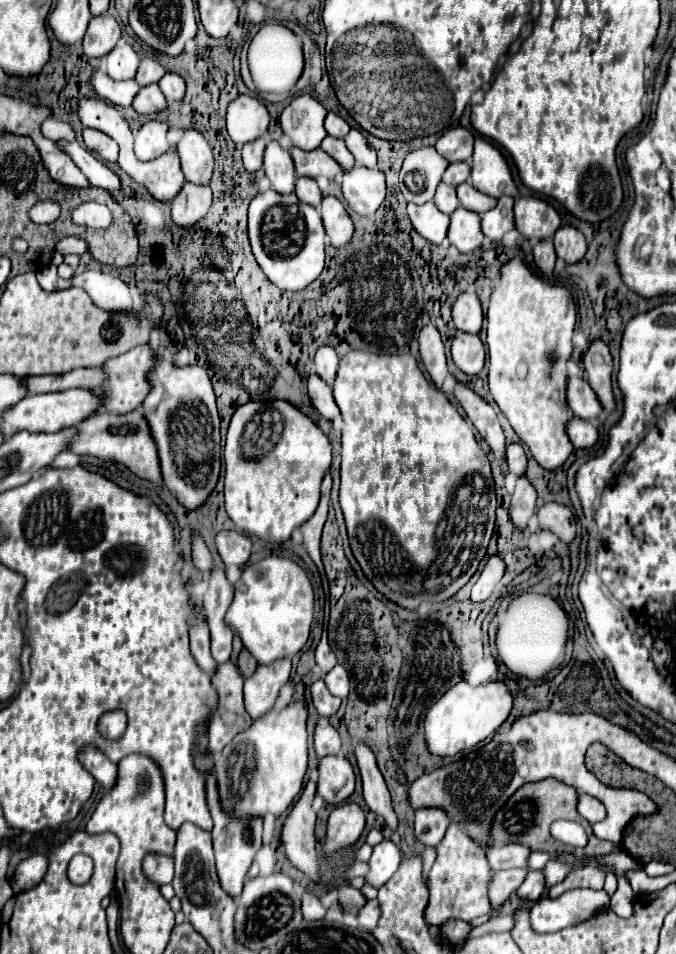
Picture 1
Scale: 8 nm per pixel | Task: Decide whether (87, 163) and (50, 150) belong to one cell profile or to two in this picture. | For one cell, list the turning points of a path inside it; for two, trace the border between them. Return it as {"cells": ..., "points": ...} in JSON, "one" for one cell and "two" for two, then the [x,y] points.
{"cells":"two","points":[[57,141],[60,144],[61,150],[70,155],[78,169],[86,176],[90,189]]}

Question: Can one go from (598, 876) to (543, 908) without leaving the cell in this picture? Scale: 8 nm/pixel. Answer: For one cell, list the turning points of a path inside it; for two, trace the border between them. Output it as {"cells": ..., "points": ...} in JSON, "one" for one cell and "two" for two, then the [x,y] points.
{"cells":"two","points":[[547,897],[559,897],[560,895],[562,895],[562,893],[569,891],[571,888],[588,888],[593,890],[602,889]]}

